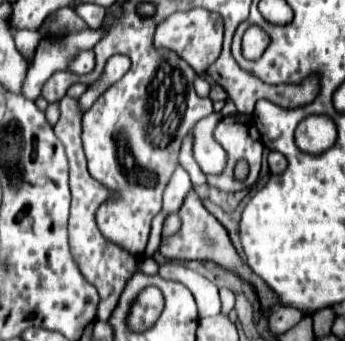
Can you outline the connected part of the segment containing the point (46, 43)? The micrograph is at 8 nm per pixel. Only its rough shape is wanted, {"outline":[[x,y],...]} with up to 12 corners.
{"outline":[[85,30],[41,40],[21,94],[41,96],[57,70],[93,48],[105,30]]}

